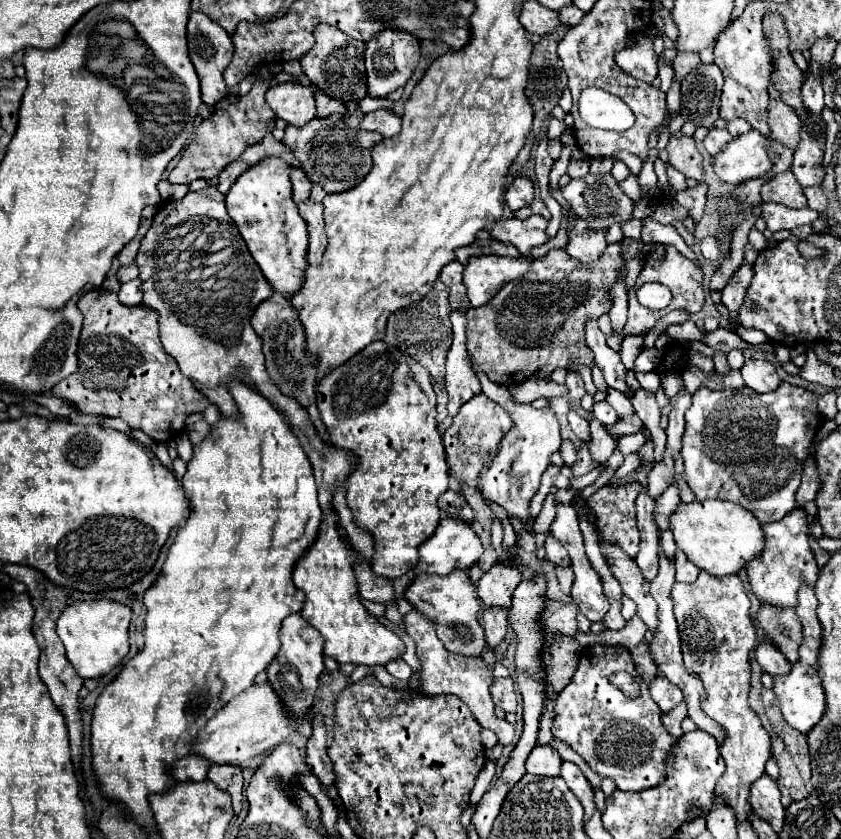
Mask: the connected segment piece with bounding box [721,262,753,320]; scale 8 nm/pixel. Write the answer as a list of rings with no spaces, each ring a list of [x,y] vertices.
[[[743,262],[735,270],[735,274],[727,282],[727,286],[721,290],[721,302],[729,308],[733,320],[737,320],[737,310],[745,300],[745,292],[747,292],[747,288],[751,284],[751,278],[753,278],[753,266]]]

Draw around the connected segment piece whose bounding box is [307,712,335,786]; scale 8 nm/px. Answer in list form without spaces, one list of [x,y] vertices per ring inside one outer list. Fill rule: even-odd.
[[[315,712],[313,716],[313,734],[307,740],[307,764],[321,784],[327,784],[327,786],[333,784],[335,774],[331,768],[331,760],[327,756],[327,732],[325,732],[321,712]]]

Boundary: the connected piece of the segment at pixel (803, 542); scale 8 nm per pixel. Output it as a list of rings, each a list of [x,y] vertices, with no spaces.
[[[795,508],[783,520],[763,524],[765,530],[765,550],[759,560],[747,564],[749,584],[753,594],[763,602],[777,608],[797,608],[797,592],[801,584],[815,586],[819,578],[819,566],[815,554],[807,544],[807,514],[803,508]]]

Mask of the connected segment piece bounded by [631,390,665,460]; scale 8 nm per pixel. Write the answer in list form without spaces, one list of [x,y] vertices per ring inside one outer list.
[[[639,390],[633,398],[633,408],[635,414],[641,418],[643,426],[651,432],[651,438],[655,442],[655,460],[659,460],[659,452],[663,452],[663,442],[665,442],[665,430],[659,426],[659,406],[655,402],[655,394],[647,390]]]

